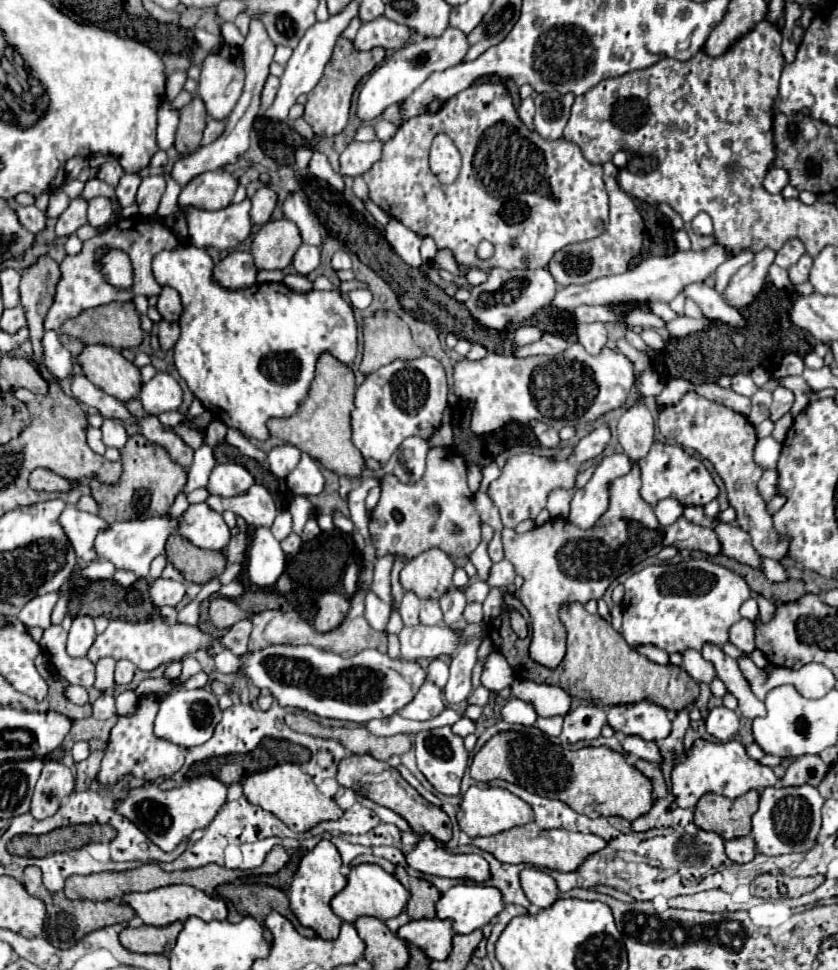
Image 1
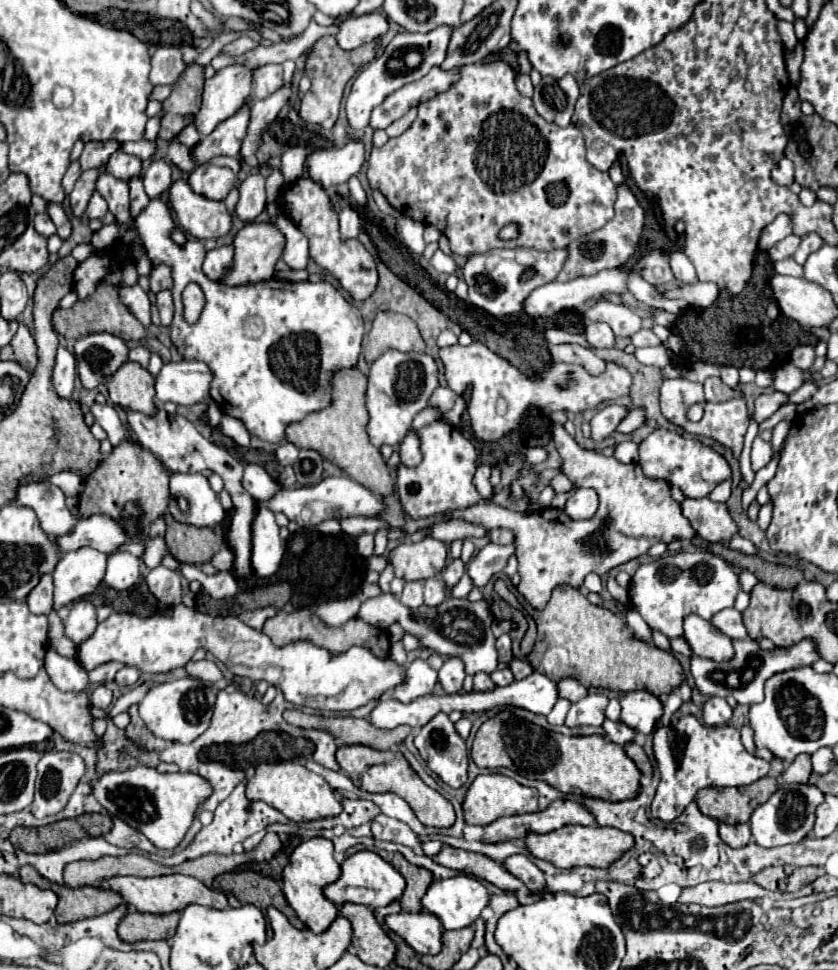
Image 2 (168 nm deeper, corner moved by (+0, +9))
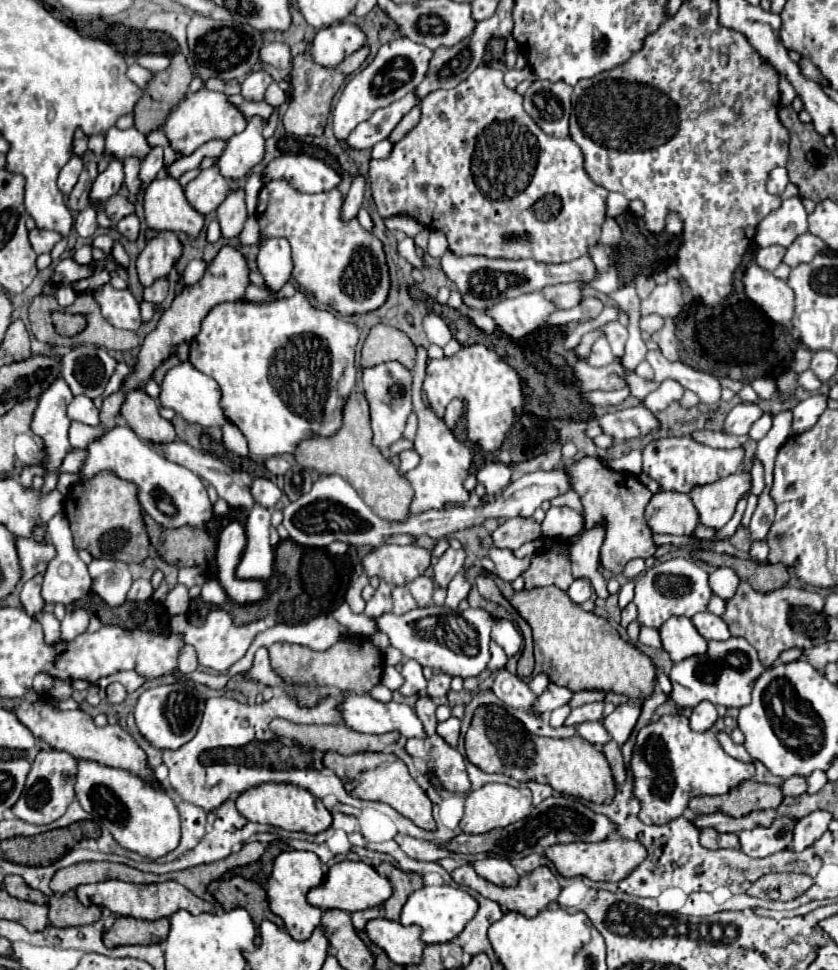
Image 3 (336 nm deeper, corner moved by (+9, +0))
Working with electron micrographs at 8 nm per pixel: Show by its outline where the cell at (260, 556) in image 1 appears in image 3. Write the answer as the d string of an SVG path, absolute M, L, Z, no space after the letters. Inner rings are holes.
M254 505L246 521L248 543L238 565L240 579L266 581L272 575L274 549L268 539L268 529L270 529L270 511L262 509L262 505Z

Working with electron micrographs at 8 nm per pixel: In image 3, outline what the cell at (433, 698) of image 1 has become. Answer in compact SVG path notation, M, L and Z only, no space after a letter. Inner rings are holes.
M404 661L402 677L404 677L404 683L398 689L400 695L412 697L412 695L420 695L426 691L426 679L422 675L422 667L416 661Z

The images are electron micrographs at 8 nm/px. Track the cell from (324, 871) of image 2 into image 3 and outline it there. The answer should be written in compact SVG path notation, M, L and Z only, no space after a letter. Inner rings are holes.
M286 851L286 853L280 853L274 861L274 869L268 879L268 903L270 903L272 913L282 917L286 931L296 941L306 941L312 935L312 931L320 925L322 911L312 907L306 901L306 895L310 889L318 887L322 881L324 881L322 863L318 855L312 851Z

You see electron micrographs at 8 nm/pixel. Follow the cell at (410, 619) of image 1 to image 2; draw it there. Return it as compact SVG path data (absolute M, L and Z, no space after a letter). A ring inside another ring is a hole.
M405 582L401 602L409 608L419 608L423 604L423 582Z

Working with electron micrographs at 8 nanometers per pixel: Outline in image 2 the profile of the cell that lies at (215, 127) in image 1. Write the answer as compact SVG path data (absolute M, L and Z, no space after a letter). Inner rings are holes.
M189 124L187 128L183 128L183 132L179 132L179 136L175 136L175 140L169 140L169 142L181 142L181 144L193 148L193 146L199 142L199 138L201 138L201 136L199 136L199 132L195 130L195 126Z

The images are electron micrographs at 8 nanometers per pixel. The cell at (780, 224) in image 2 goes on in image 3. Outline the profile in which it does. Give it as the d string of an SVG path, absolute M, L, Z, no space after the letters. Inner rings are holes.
M792 197L782 201L782 207L764 217L756 229L756 245L758 247L770 247L770 245L782 245L788 247L794 243L796 237L808 231L808 215L804 211L804 205L800 197Z

